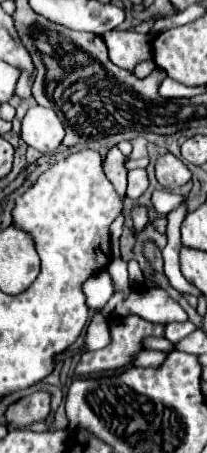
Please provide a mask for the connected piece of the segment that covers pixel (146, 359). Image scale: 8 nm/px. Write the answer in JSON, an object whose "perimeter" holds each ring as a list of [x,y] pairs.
{"perimeter":[[[142,351],[136,355],[134,365],[136,367],[156,367],[164,363],[164,357],[168,357],[164,351]]]}

